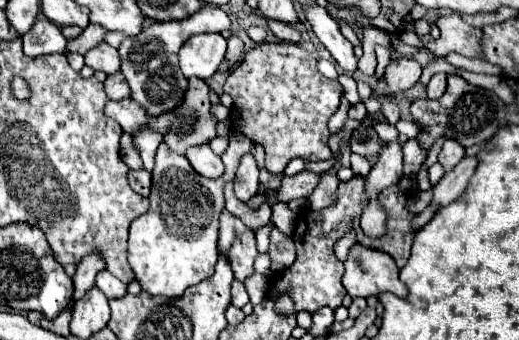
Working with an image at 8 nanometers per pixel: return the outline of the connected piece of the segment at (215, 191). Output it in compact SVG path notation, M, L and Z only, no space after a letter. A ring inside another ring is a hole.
M230 131L228 147L221 156L225 171L219 179L201 177L197 171L191 169L189 161L183 155L177 155L165 145L159 145L149 195L151 207L145 215L137 217L137 221L133 221L129 229L129 265L143 291L163 297L181 297L187 287L201 283L203 279L213 275L215 263L219 259L219 215L225 209L223 187L227 181L233 181L239 157L245 155L251 149L251 145L253 143L241 131ZM145 235L149 253L145 251Z

